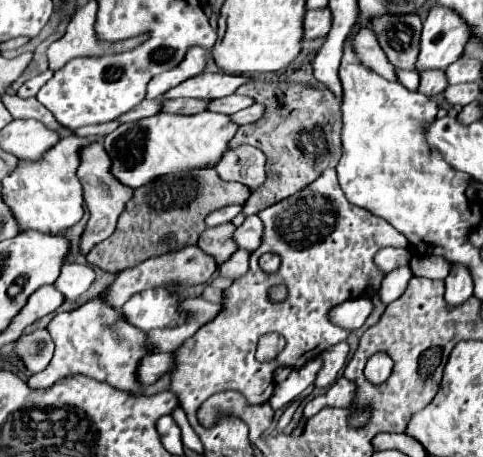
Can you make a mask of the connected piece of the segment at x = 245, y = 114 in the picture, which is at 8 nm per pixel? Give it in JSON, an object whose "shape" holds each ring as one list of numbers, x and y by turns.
{"shape":[[253,103,251,107,241,109,241,111,233,113,233,115,229,115,229,117,231,117,231,121,235,121,237,125,247,125,247,123,253,123,255,119,259,119,259,115,263,115,263,105]]}

